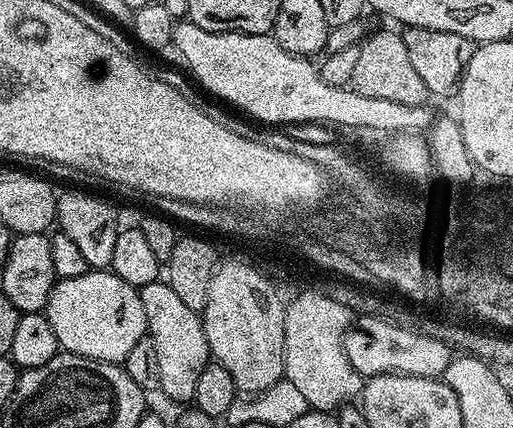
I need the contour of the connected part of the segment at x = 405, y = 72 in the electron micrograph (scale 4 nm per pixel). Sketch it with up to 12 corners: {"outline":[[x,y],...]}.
{"outline":[[370,31],[349,84],[422,106],[430,99],[401,32]]}

